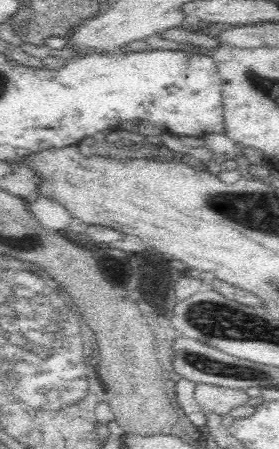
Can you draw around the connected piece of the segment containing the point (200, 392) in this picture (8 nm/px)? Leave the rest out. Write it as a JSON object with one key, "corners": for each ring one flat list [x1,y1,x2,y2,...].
{"corners":[[198,383,194,389,194,398,203,411,226,415,229,408,245,404,249,396,240,389]]}

